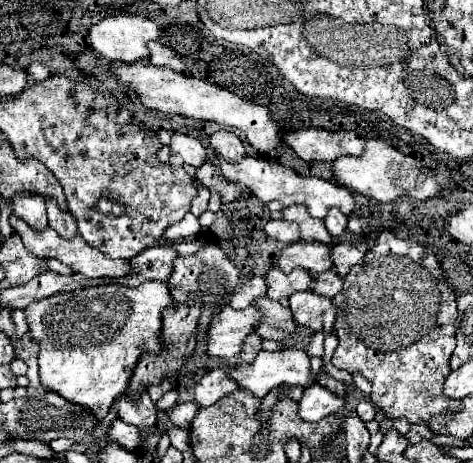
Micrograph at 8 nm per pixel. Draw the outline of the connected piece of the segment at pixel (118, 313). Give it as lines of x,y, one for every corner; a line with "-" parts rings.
156,280
136,288
120,284
80,288
30,302
24,312
28,334
40,348
42,386
90,410
102,422
114,398
128,390
142,350
160,350
160,312
172,304
168,286

